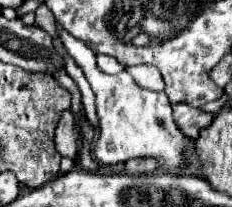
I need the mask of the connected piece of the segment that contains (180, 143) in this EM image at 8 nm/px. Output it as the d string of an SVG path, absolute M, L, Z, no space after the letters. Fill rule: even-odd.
M61 26L59 36L63 40L65 50L69 56L79 64L79 68L85 72L85 78L89 80L93 94L95 94L95 106L97 106L97 118L99 118L99 138L93 144L93 154L101 164L117 164L125 162L129 158L155 158L157 170L161 172L177 172L187 162L187 144L189 138L181 134L179 126L173 120L171 102L167 100L165 92L151 92L145 88L139 88L135 80L121 72L117 76L107 76L99 72L95 66L95 54L87 44L67 34Z

